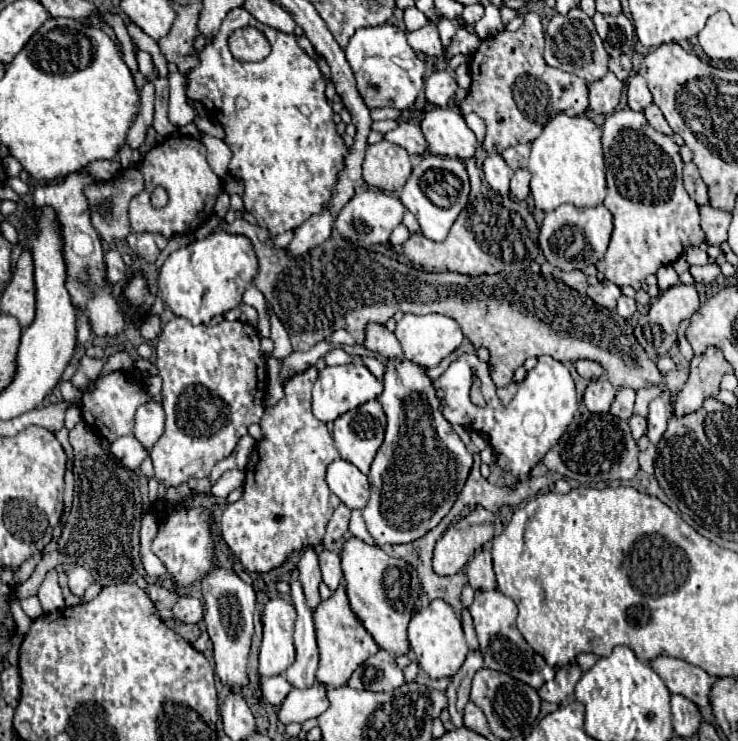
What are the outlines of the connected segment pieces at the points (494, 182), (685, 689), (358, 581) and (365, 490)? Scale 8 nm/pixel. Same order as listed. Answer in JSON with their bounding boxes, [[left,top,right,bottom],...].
[[484,155,514,195],[650,657,716,707],[342,539,420,655],[326,459,370,509]]

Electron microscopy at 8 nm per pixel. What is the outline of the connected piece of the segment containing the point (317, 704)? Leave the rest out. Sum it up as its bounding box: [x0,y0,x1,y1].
[278,683,328,725]

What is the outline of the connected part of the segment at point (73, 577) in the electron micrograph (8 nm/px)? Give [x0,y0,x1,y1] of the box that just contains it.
[68,567,94,597]

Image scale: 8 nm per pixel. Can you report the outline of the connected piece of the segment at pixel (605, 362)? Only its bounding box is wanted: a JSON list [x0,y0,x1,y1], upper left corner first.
[222,219,688,403]

